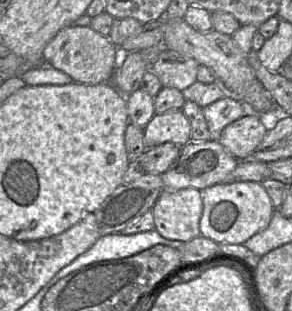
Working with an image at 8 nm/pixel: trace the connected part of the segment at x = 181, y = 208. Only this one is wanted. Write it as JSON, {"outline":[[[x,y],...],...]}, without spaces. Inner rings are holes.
{"outline":[[[183,188],[174,192],[162,191],[151,209],[155,230],[164,238],[187,242],[200,234],[199,222],[203,211],[202,192]]]}

